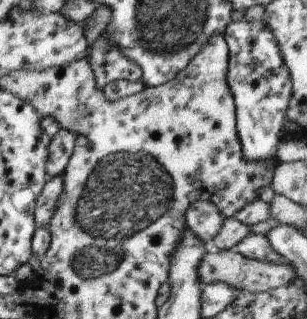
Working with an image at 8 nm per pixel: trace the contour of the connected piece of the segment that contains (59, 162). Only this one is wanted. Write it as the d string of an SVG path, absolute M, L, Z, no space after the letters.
M61 127L58 134L51 138L48 144L48 162L44 166L48 179L56 178L63 174L76 144L75 128Z

